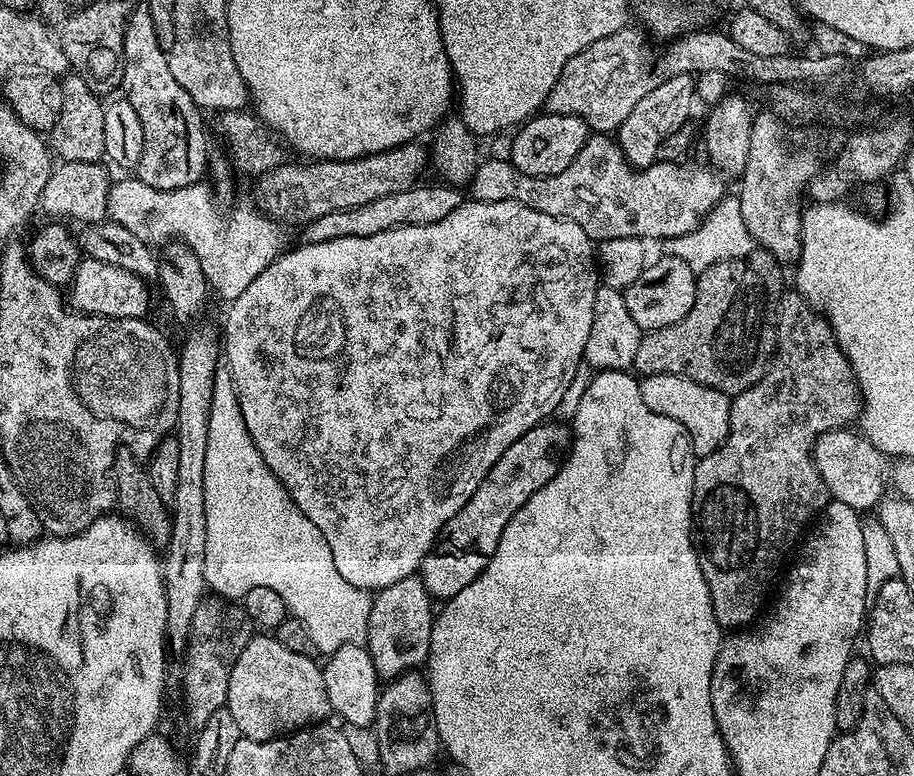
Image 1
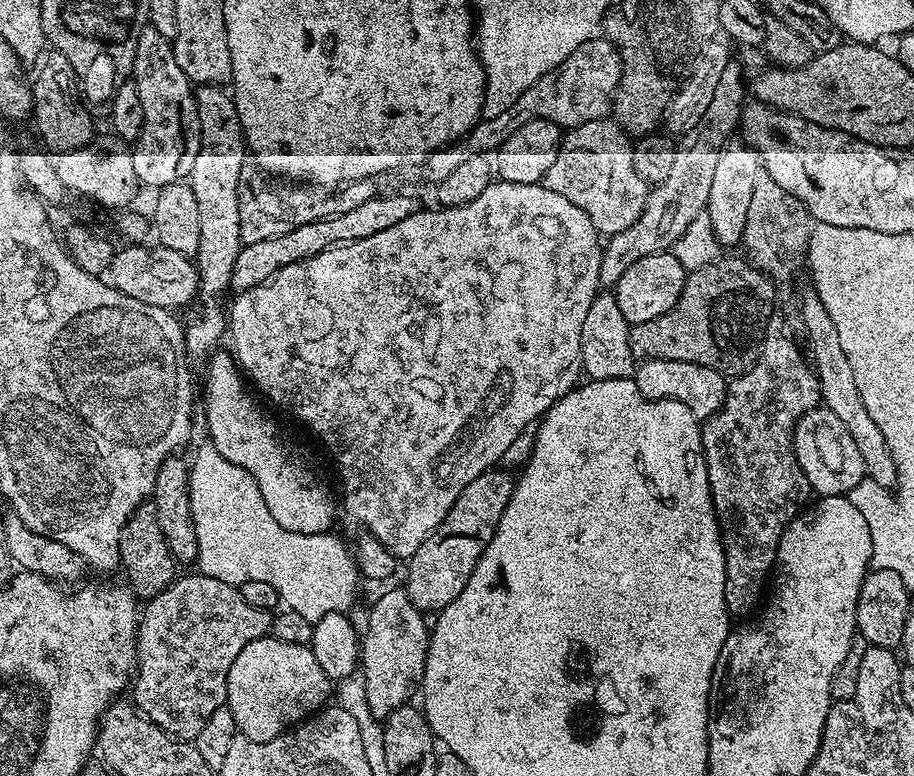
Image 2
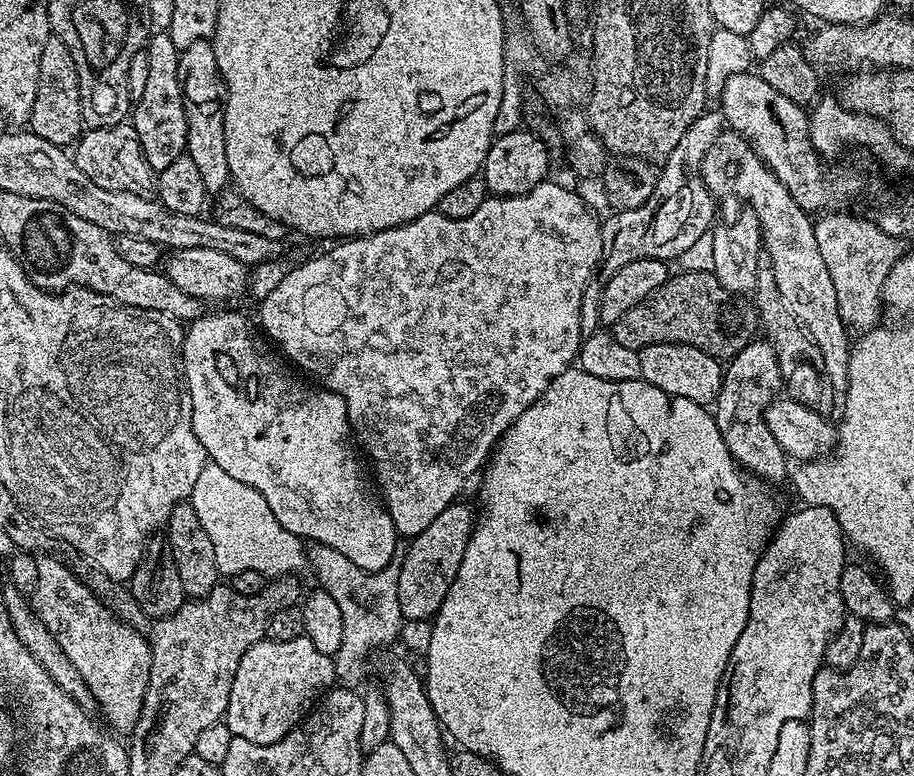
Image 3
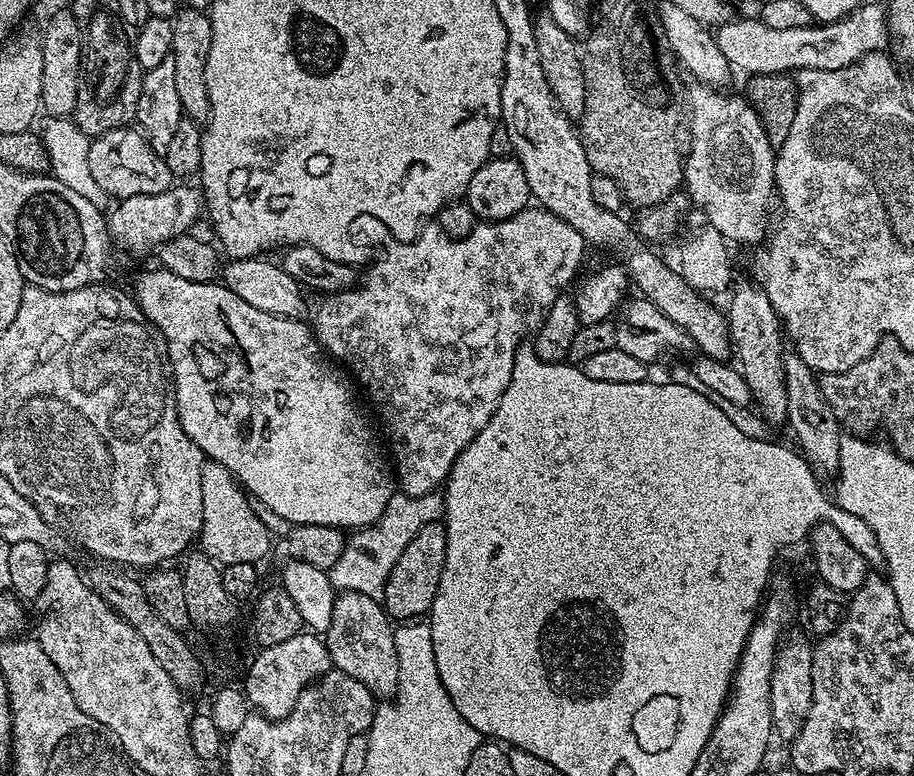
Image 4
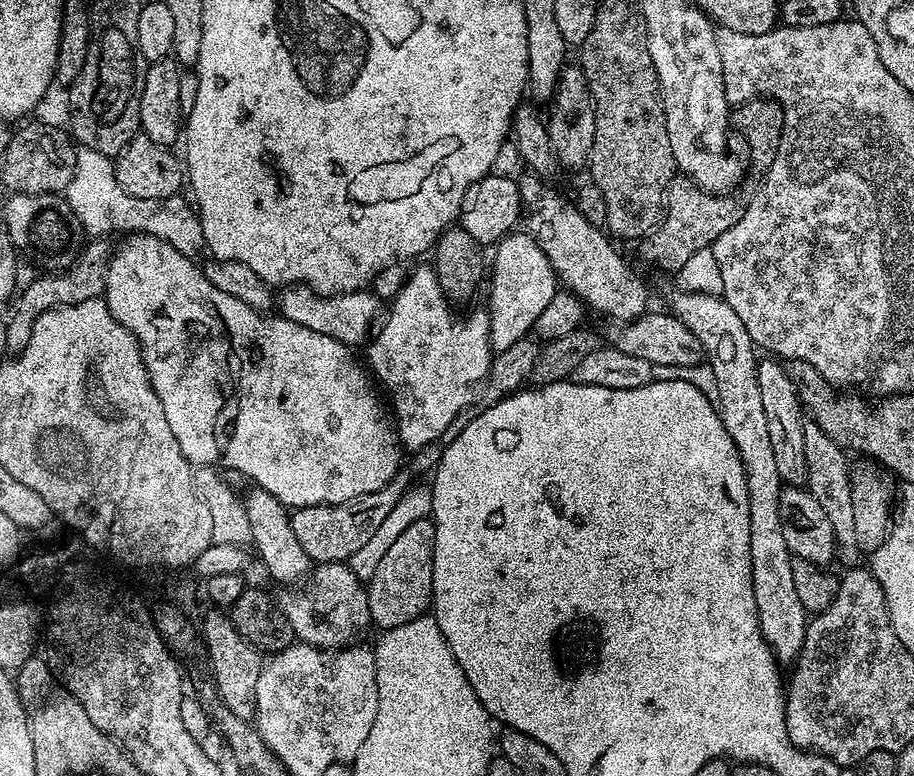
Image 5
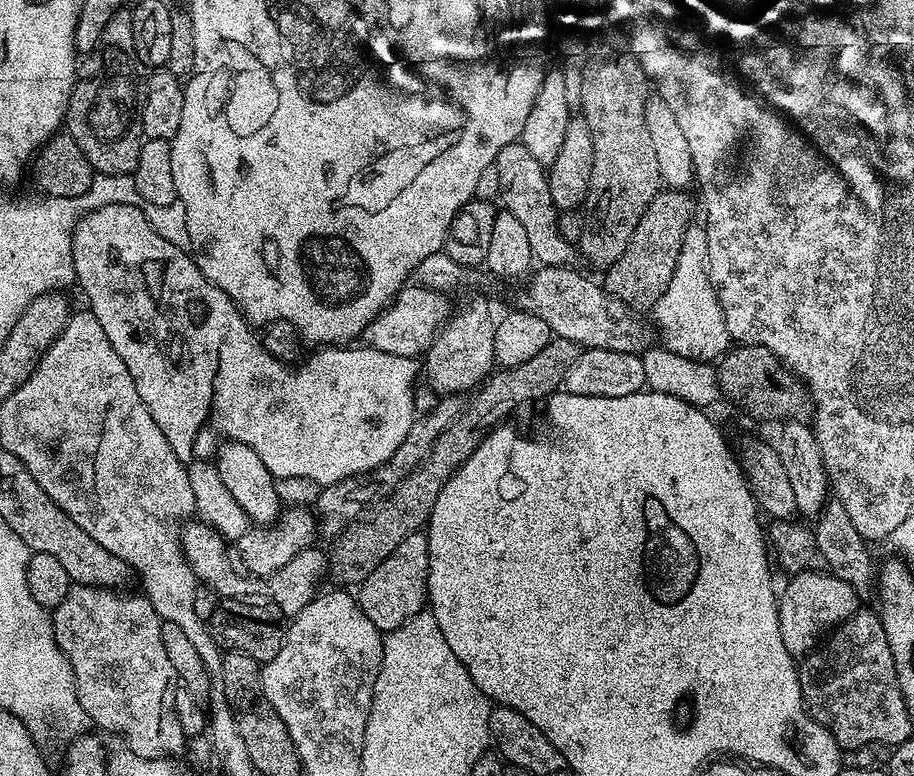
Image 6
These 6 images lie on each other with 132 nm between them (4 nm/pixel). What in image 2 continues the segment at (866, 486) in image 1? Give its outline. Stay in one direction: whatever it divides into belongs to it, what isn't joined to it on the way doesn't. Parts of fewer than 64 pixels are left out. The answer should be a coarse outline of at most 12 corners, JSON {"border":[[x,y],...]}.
{"border":[[828,408],[792,432],[798,466],[817,497],[865,483],[862,454]]}

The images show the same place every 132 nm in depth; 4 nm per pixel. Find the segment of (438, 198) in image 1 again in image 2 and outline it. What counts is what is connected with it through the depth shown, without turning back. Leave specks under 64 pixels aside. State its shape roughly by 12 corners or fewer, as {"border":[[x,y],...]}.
{"border":[[377,194],[339,218],[243,245],[231,291],[282,266],[382,234],[410,218],[412,196]]}

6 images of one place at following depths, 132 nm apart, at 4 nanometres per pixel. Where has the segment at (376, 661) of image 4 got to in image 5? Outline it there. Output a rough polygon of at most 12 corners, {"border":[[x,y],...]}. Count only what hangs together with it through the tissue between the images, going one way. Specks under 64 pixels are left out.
{"border":[[317,563],[278,603],[297,641],[343,648],[373,623],[347,563]]}

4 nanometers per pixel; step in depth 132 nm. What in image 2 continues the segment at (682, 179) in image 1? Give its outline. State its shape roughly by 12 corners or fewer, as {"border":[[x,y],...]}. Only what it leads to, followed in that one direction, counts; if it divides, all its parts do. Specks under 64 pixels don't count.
{"border":[[615,119],[563,133],[543,185],[609,238],[650,186]]}

